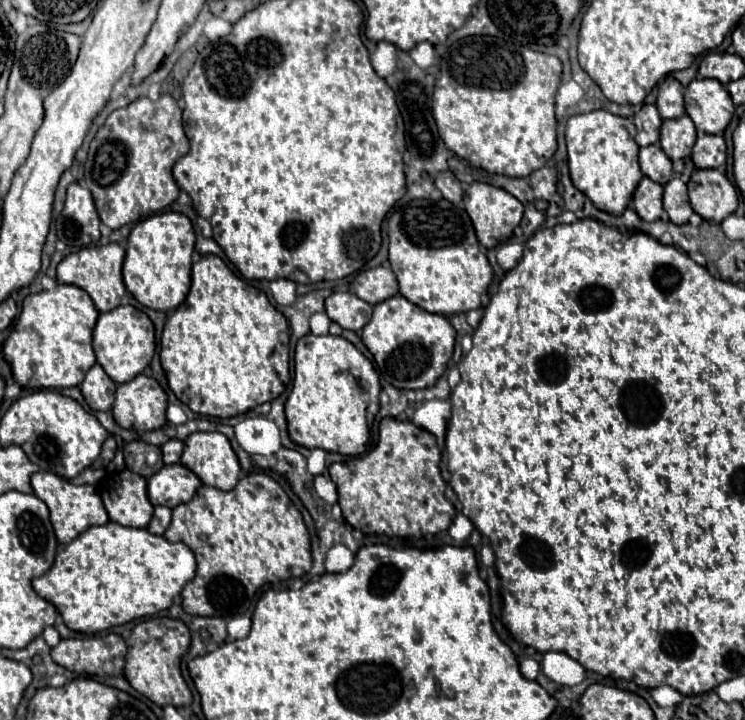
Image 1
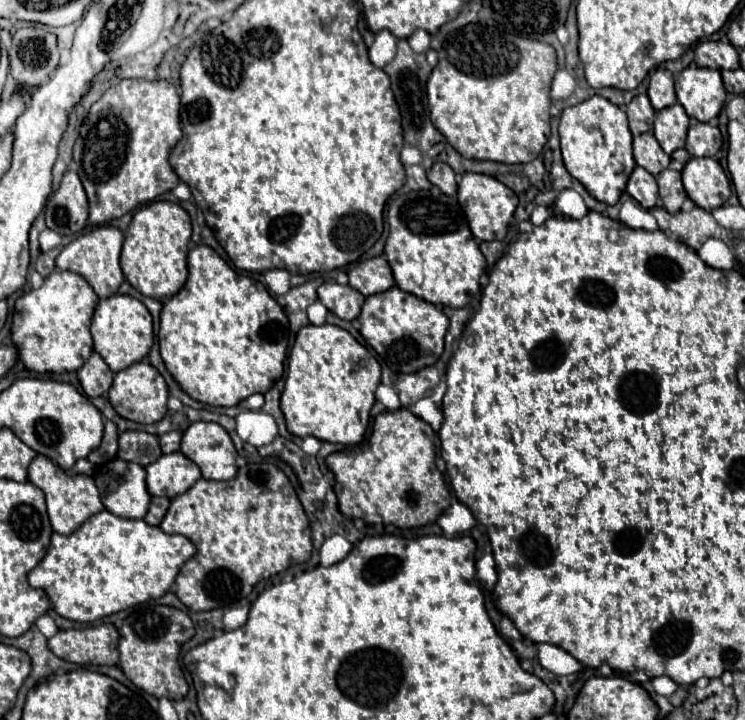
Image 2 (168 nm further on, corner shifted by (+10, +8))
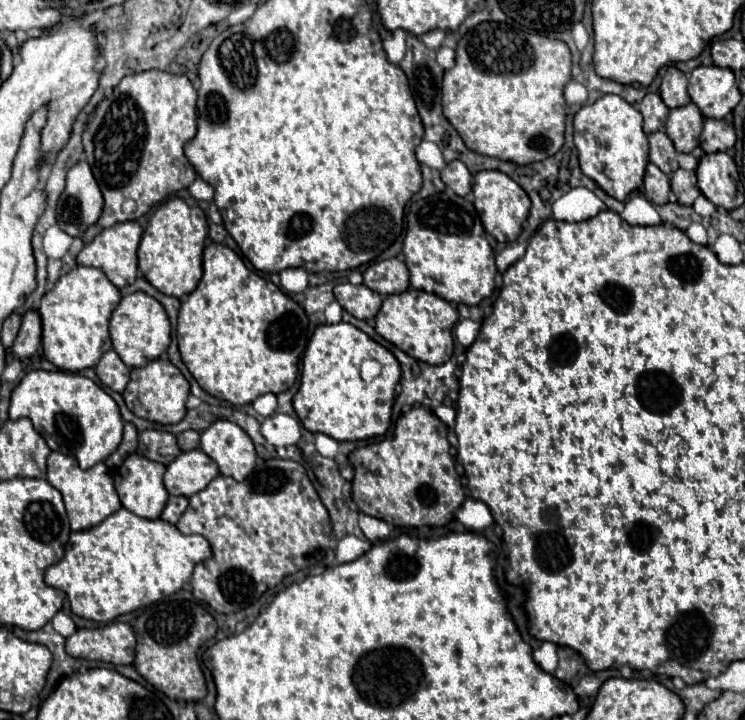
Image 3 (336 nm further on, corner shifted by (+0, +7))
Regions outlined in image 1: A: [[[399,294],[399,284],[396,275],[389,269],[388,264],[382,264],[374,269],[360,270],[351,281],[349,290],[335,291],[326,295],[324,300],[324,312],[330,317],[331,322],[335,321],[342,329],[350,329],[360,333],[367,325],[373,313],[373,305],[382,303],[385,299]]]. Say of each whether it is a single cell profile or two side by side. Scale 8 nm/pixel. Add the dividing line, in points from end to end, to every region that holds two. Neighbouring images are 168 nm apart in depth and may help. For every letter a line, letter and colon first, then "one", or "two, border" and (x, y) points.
A: two, border (348, 290), (360, 298), (372, 306)

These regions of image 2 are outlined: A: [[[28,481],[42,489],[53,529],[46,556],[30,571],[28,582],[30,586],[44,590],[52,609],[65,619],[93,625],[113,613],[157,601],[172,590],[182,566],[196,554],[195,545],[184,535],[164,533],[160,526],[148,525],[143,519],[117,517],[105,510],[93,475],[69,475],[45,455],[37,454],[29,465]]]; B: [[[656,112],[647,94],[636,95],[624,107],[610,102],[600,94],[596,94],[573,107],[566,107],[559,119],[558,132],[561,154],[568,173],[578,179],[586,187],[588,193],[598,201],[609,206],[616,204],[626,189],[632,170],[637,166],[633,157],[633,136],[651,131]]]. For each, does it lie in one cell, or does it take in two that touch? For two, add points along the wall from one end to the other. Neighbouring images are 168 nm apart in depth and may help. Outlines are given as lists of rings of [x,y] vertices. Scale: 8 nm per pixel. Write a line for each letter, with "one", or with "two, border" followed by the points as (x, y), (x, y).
A: two, border (104, 510), (102, 509), (92, 514), (69, 534), (53, 532)
B: two, border (624, 107), (628, 128), (632, 136)

